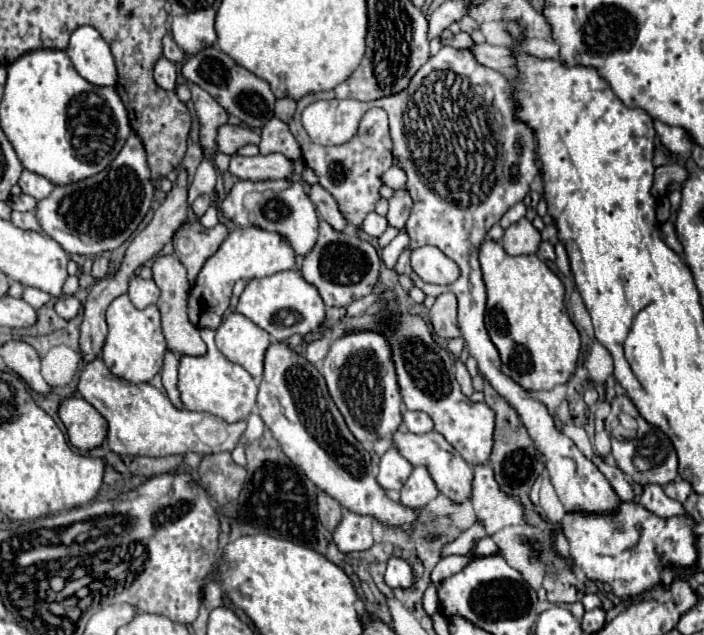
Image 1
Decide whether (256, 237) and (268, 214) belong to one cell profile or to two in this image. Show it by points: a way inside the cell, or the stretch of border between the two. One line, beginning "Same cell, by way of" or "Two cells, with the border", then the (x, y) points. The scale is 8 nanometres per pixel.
Two cells, with the border (238, 227), (257, 226), (262, 228), (262, 230), (278, 233), (283, 239), (288, 241), (294, 254), (297, 256)

